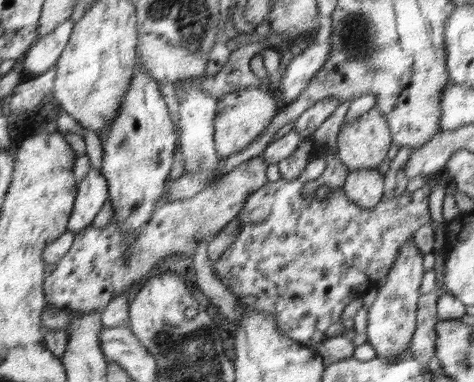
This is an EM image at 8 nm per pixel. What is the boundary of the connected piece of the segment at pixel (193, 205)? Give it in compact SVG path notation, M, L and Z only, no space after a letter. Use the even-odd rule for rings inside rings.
M262 156L251 157L248 162L244 161L238 168L228 172L214 188L206 188L191 199L159 204L154 210L152 219L148 221L146 228L138 236L125 237L123 232L115 227L114 223L110 223L103 229L96 229L92 226L86 227L77 234L76 244L71 247L70 253L62 261L47 263L46 278L44 279L47 303L58 308L64 309L66 307L82 312L102 311L116 295L128 293L134 284L141 283L148 272L154 270L154 266L169 255L186 255L190 259L196 252L196 244L204 236L218 234L228 223L236 219L249 196L269 183L266 176L268 167Z

